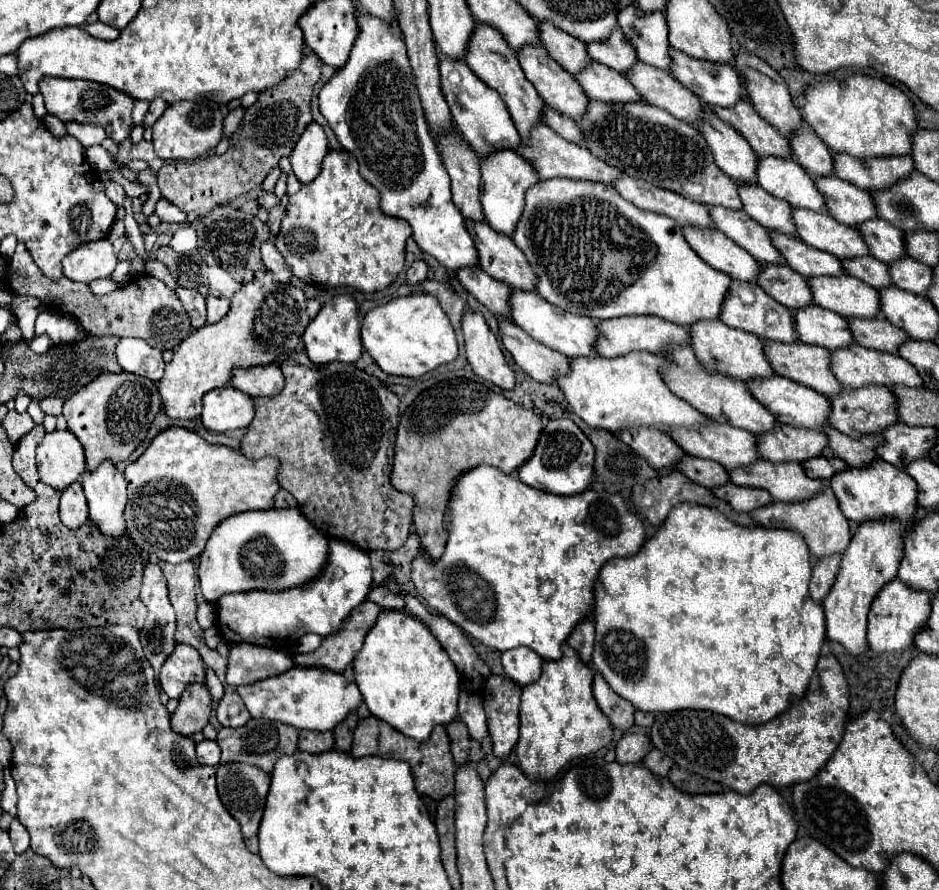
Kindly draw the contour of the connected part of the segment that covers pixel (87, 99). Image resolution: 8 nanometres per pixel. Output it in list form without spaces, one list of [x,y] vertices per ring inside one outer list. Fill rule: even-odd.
[[[45,76],[39,82],[39,92],[45,98],[47,112],[61,122],[81,122],[81,124],[101,124],[107,130],[107,136],[117,144],[129,138],[131,134],[131,108],[133,98],[91,80],[69,80],[69,78],[51,78]]]

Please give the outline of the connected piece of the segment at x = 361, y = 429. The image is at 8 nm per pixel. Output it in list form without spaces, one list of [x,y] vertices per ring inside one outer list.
[[[303,352],[283,360],[281,370],[285,374],[283,392],[273,398],[253,400],[255,418],[243,438],[241,452],[253,460],[263,456],[283,460],[283,468],[279,470],[281,486],[297,498],[301,514],[325,536],[345,540],[365,552],[399,550],[409,536],[413,516],[413,498],[395,490],[389,482],[399,422],[399,398],[381,386],[375,376],[357,370],[353,364],[331,362],[317,366]]]

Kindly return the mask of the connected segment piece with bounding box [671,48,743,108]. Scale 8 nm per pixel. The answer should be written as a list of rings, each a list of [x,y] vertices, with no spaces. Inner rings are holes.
[[[671,48],[671,74],[709,106],[733,106],[743,96],[743,84],[731,64],[705,62]]]

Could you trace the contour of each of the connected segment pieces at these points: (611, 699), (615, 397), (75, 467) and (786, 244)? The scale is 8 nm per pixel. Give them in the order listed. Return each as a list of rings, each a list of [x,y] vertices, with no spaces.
[[[595,672],[595,680],[593,680],[593,696],[601,708],[601,712],[609,718],[609,722],[613,724],[613,728],[619,730],[629,730],[633,726],[633,704],[623,700],[621,696],[617,696],[611,686],[605,682],[605,678]]]
[[[639,352],[623,354],[619,358],[603,358],[603,356],[573,358],[573,360],[569,360],[571,370],[563,378],[557,378],[557,386],[563,392],[569,406],[573,408],[573,412],[579,418],[583,418],[591,428],[619,432],[619,430],[631,428],[631,426],[657,426],[665,432],[671,426],[697,426],[697,424],[707,422],[709,418],[705,414],[697,412],[689,402],[681,400],[667,388],[667,384],[661,378],[661,372],[659,372],[659,368],[663,364],[667,364],[667,362],[663,362],[663,358],[659,358],[657,354],[639,354]]]
[[[69,430],[45,434],[37,446],[37,472],[41,482],[65,490],[85,472],[85,454],[81,442]]]
[[[771,234],[773,246],[781,252],[785,262],[801,276],[841,276],[841,260],[823,250],[815,250],[799,238],[787,238],[787,234]]]

